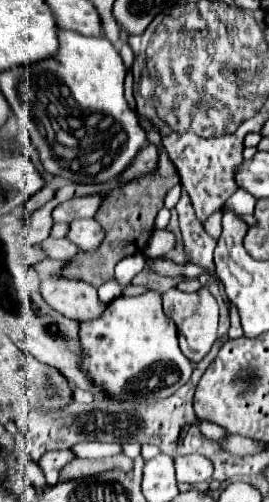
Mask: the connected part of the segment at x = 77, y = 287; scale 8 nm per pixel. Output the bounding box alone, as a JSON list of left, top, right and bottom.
[39,275,105,321]

